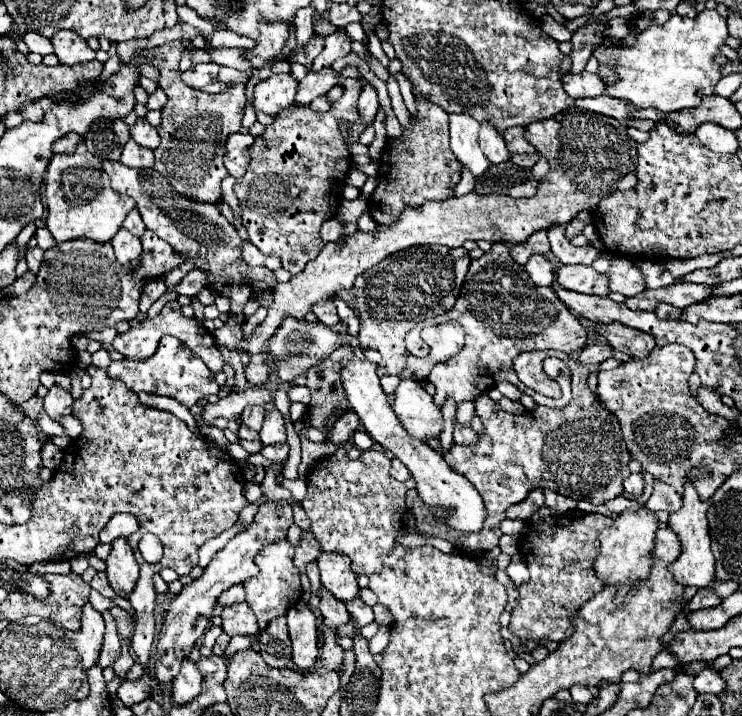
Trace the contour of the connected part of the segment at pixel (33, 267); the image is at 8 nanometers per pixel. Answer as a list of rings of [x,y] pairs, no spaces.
[[[36,246],[36,248],[30,248],[28,252],[26,252],[26,262],[28,262],[28,270],[32,272],[32,274],[36,274],[38,272],[38,268],[40,268],[40,264],[42,264],[42,250]]]

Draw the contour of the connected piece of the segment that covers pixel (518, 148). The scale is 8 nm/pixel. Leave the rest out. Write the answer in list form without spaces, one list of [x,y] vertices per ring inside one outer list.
[[[516,126],[516,128],[508,128],[504,132],[504,142],[508,144],[510,154],[528,154],[528,152],[536,152],[536,148],[532,148],[532,144],[528,144],[524,140],[524,128]]]

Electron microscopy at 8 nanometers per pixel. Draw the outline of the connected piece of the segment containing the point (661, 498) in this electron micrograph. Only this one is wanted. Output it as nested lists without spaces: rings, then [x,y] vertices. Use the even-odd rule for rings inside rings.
[[[654,482],[654,494],[650,496],[650,500],[646,502],[646,508],[650,508],[652,512],[658,512],[658,510],[666,510],[666,512],[676,512],[682,508],[682,498],[680,494],[668,486],[668,484],[662,484],[662,482]]]

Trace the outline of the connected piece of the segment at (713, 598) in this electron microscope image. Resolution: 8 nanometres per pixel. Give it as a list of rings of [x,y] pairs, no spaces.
[[[704,588],[704,590],[698,590],[694,594],[694,598],[690,600],[688,608],[690,610],[700,610],[700,608],[710,608],[710,606],[718,606],[720,604],[720,598],[714,594],[712,588]]]

